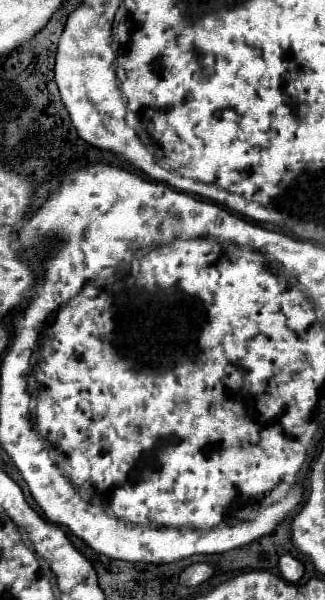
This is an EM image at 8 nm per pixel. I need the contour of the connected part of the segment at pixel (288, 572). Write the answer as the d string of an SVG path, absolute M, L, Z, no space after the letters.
M283 555L279 559L279 569L281 569L281 575L289 581L289 583L297 583L303 573L305 573L305 567L299 559L295 559L293 555Z

